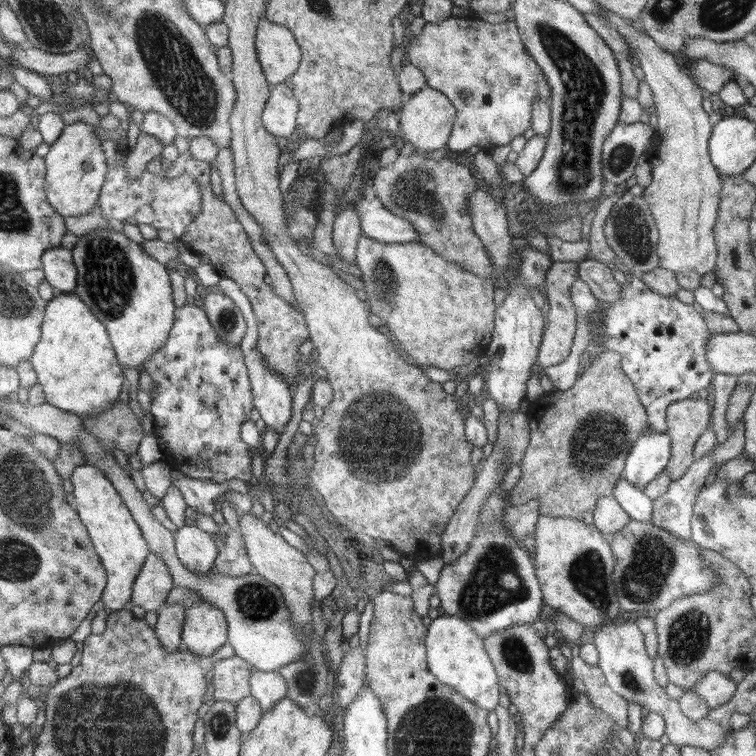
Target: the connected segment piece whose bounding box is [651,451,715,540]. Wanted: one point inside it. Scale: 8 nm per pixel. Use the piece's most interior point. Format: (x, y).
(673, 511)

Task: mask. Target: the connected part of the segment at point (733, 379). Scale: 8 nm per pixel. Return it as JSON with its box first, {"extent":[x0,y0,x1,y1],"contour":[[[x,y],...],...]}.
{"extent":[710,373,737,445],"contour":[[[715,373],[714,378],[711,380],[711,426],[710,430],[714,430],[716,434],[716,445],[725,442],[730,433],[727,428],[727,408],[728,399],[731,392],[737,383],[737,375]]]}

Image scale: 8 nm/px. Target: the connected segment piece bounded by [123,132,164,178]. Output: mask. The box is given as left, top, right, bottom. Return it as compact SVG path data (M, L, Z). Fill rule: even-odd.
M141 132L132 151L125 154L125 169L129 178L136 178L147 170L147 164L161 154L164 144L151 134Z

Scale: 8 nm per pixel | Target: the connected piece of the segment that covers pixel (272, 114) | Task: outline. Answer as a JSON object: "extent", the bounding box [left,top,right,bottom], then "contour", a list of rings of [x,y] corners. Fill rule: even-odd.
{"extent":[261,83,298,138],"contour":[[[284,83],[271,88],[261,119],[275,137],[289,138],[296,131],[298,102]]]}

